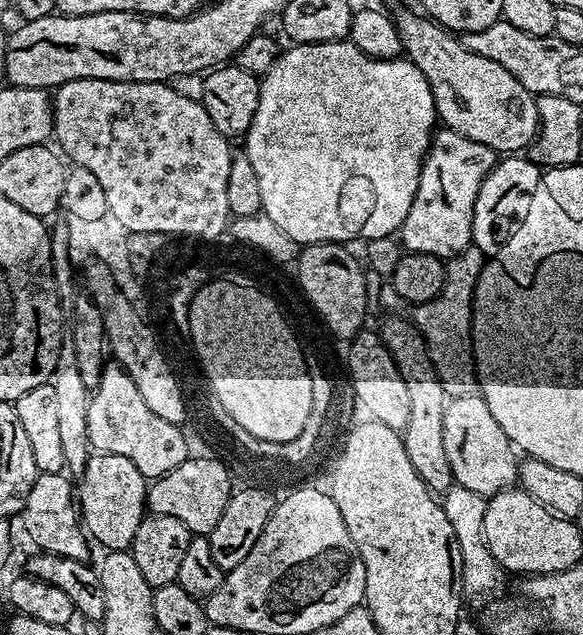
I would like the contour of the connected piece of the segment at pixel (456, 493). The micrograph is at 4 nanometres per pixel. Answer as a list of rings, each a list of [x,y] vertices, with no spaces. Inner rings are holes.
[[[453,485],[441,497],[445,517],[449,517],[449,525],[453,525],[453,533],[457,537],[457,545],[461,549],[461,577],[463,578],[463,593],[468,600],[490,600],[503,587],[505,572],[499,566],[498,561],[489,553],[485,541],[485,509],[487,508],[488,496],[481,493],[473,493],[473,489]]]

